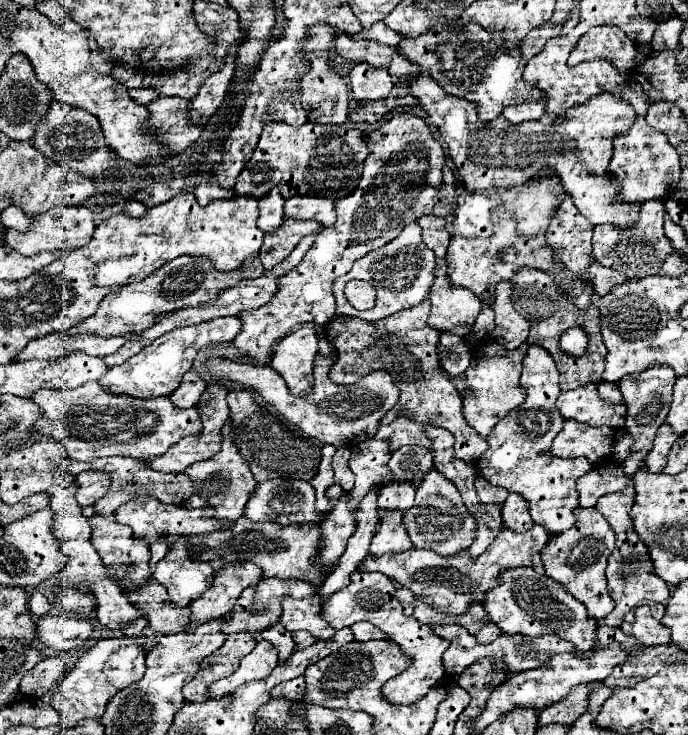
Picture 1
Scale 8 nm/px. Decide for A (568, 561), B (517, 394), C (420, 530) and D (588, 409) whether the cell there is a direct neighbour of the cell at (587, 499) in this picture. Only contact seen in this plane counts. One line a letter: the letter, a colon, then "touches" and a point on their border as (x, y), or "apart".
A: touches (587, 507)
B: apart
C: apart
D: apart

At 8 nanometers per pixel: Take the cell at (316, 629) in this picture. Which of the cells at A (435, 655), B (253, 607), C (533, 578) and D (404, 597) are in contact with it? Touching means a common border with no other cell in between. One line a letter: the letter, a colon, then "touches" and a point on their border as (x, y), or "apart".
A: touches (325, 619)
B: touches (293, 598)
C: apart
D: apart

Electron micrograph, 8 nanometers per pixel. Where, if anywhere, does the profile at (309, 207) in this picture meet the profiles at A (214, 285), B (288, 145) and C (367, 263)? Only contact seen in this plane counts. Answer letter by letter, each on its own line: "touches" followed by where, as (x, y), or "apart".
A: apart
B: touches (311, 194)
C: apart

